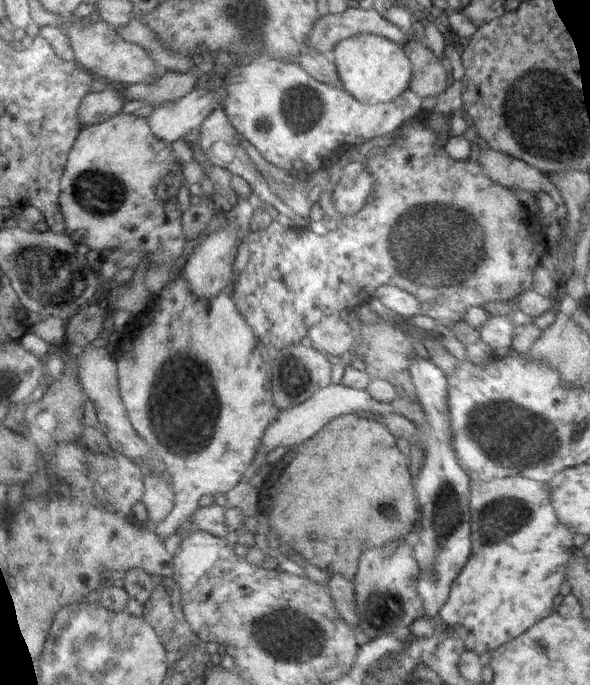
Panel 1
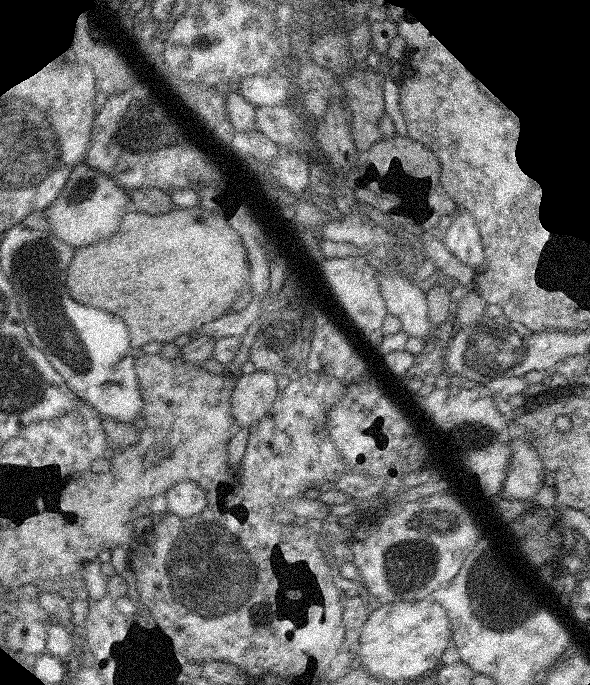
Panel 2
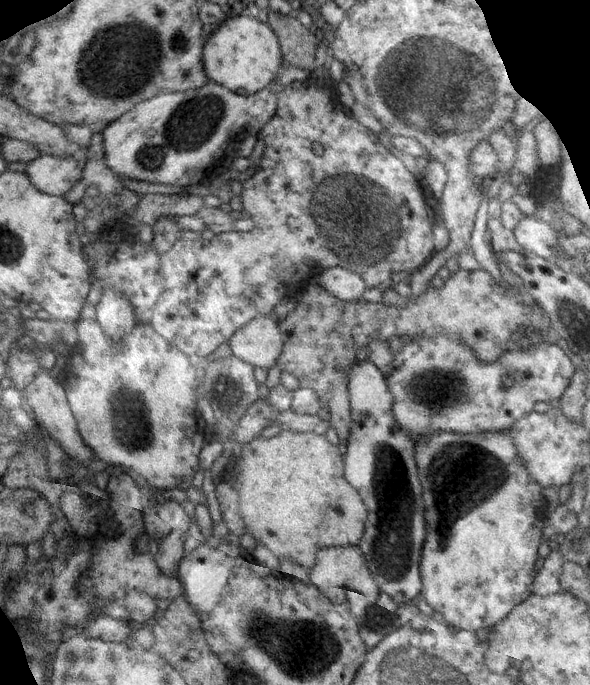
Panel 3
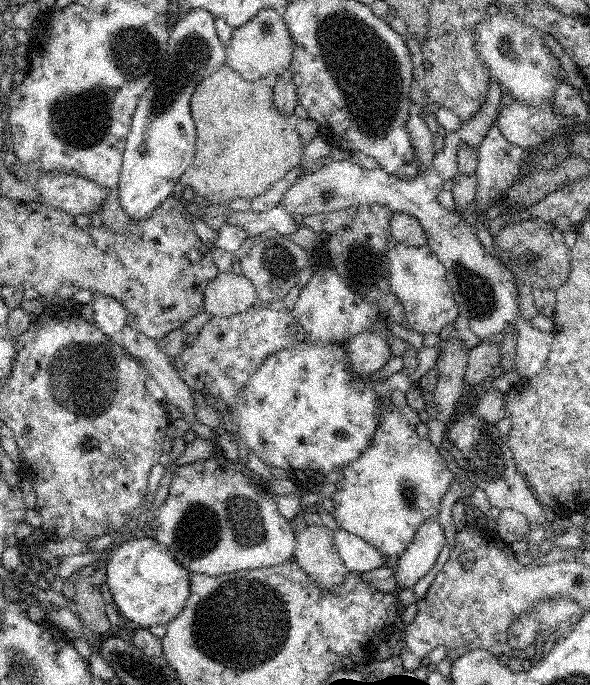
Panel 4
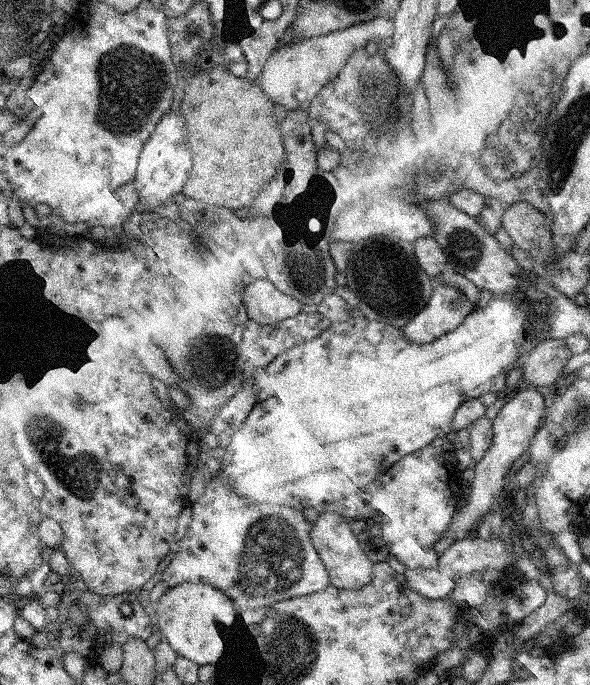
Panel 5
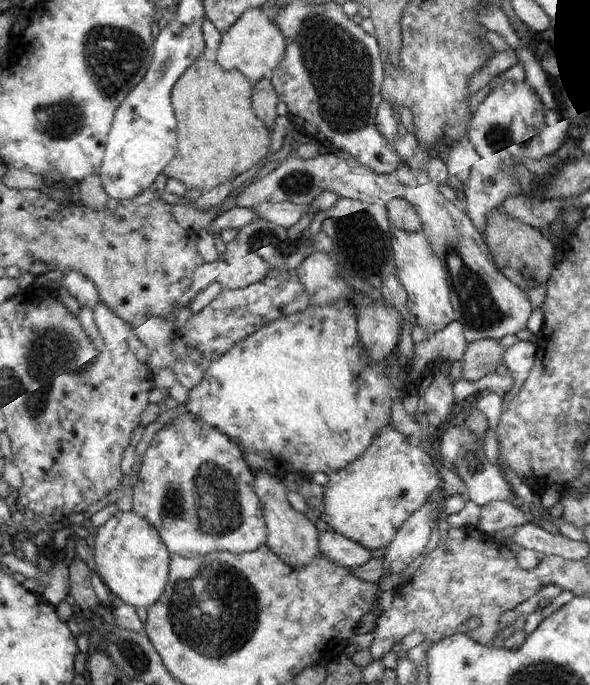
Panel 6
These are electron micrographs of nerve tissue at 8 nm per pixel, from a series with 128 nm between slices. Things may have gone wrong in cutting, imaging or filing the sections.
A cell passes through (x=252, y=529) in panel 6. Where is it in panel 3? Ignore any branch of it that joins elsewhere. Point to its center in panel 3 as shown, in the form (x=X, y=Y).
(x=179, y=136)

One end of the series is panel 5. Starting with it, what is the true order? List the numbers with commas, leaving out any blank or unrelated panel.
5, 6, 4, 2, 3, 1

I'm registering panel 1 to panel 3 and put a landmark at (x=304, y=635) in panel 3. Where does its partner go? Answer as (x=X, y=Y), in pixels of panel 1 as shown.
(x=293, y=618)

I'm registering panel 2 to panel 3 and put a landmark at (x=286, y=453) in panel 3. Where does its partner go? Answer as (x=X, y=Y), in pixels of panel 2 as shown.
(x=210, y=301)

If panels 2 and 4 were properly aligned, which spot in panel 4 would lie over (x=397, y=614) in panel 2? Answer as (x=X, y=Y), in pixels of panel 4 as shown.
(x=155, y=555)

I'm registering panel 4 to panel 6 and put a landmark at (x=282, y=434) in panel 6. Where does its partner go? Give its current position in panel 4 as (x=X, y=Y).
(x=295, y=447)

